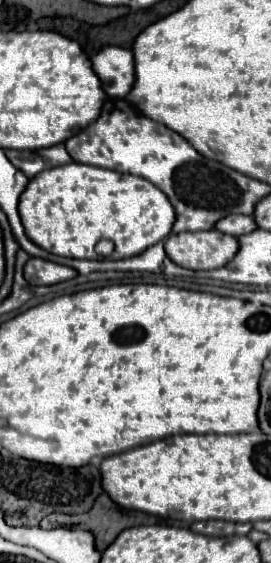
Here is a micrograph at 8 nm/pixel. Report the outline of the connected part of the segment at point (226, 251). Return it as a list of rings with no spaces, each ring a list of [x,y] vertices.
[[[219,230],[181,232],[165,240],[165,252],[183,268],[215,270],[223,268],[239,252],[239,240]]]

